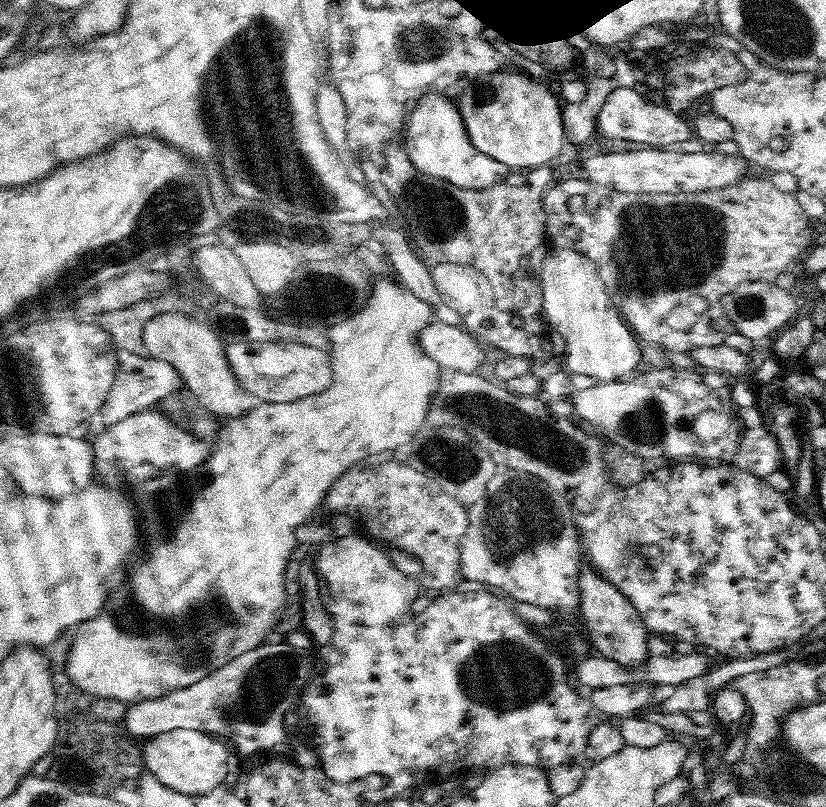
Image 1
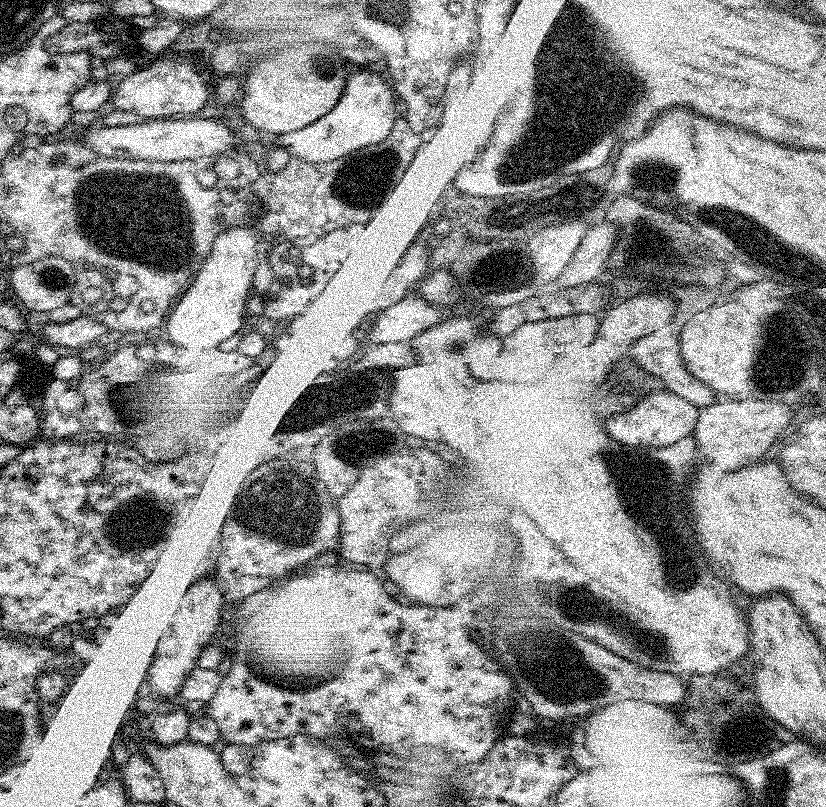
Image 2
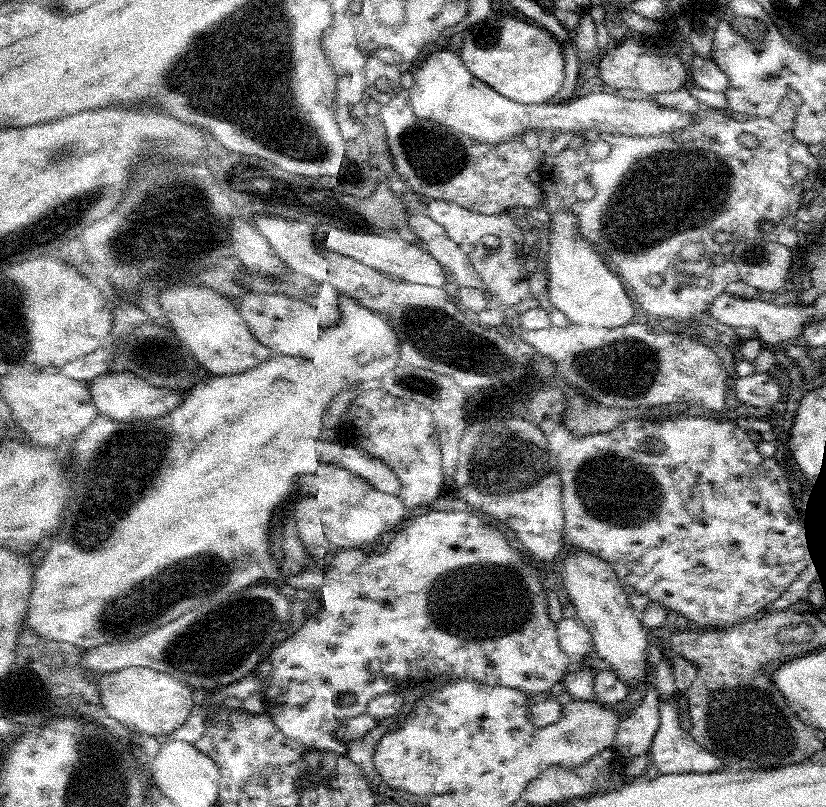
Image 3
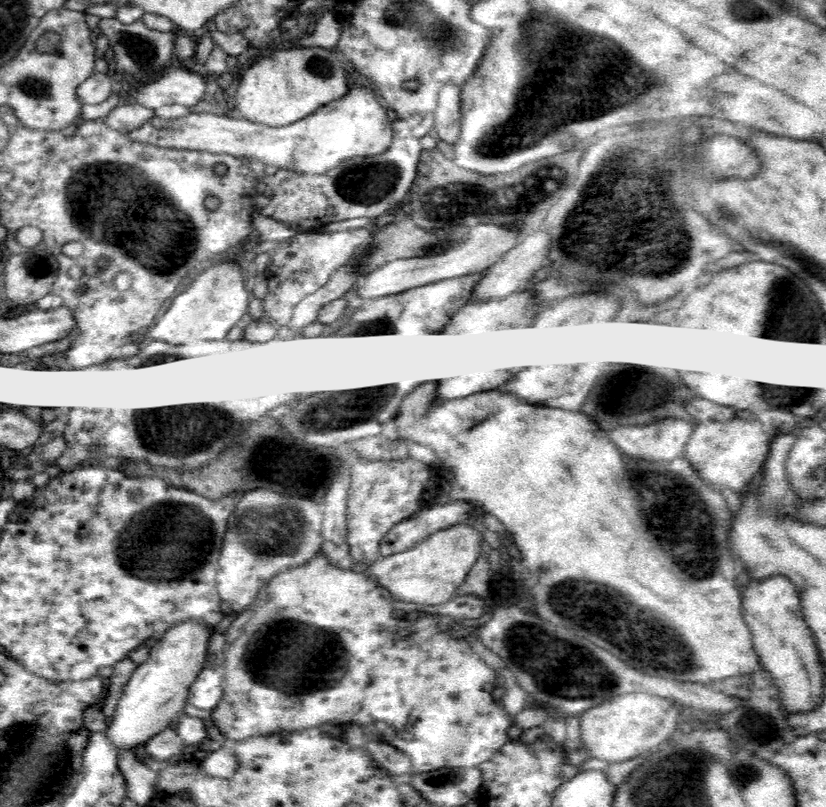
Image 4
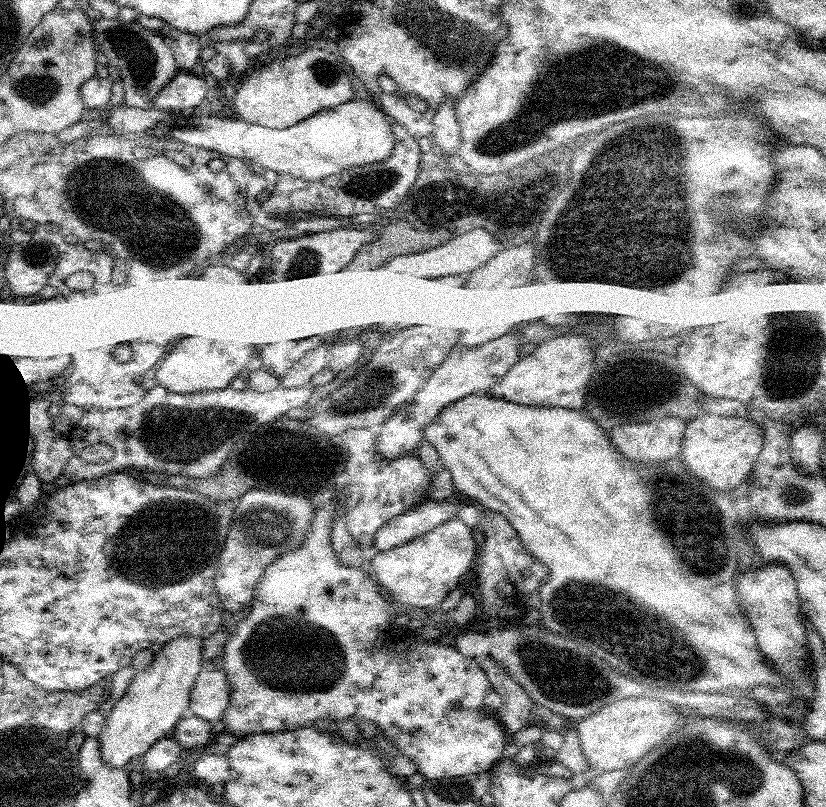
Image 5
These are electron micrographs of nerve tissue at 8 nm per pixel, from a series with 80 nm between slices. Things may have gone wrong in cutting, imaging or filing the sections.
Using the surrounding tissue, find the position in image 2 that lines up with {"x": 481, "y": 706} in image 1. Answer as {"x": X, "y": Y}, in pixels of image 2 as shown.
{"x": 324, "y": 685}

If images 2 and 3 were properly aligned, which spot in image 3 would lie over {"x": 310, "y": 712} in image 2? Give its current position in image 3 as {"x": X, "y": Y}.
{"x": 459, "y": 665}

